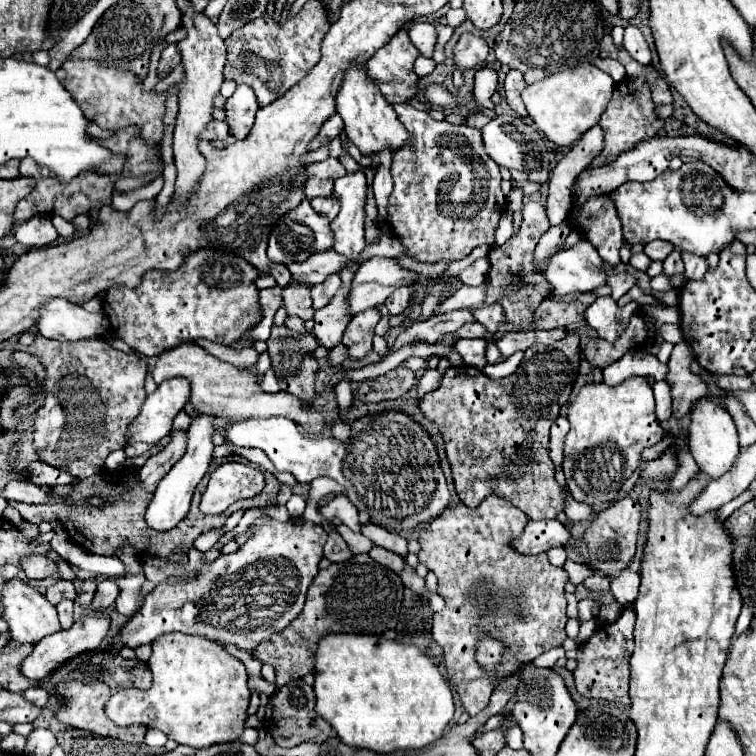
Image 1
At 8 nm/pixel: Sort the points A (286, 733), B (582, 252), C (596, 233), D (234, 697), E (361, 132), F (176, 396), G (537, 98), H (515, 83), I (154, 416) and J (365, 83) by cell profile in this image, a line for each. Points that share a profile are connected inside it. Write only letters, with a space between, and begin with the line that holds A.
A
B
C
D
E J
F I
G
H

